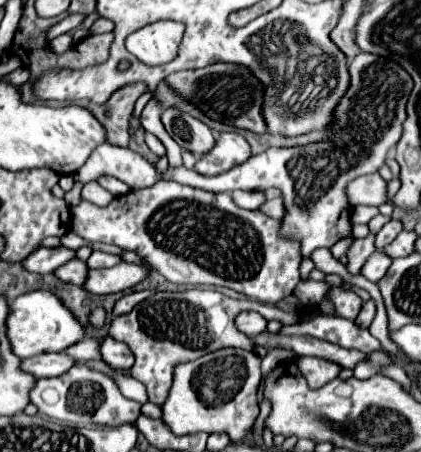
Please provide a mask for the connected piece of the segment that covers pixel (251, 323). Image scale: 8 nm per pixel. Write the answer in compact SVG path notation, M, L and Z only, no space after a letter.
M243 312L235 318L235 324L245 336L255 336L267 330L267 320L259 312Z

